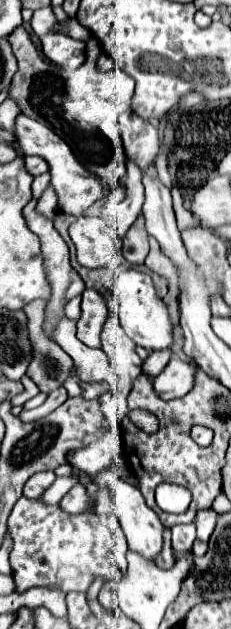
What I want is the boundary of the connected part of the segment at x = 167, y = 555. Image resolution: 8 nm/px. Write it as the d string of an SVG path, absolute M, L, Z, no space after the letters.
M168 528L164 530L164 542L161 553L156 557L155 563L158 567L168 569L175 564L174 557L171 555L171 531Z

